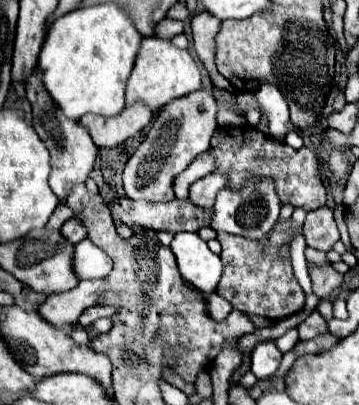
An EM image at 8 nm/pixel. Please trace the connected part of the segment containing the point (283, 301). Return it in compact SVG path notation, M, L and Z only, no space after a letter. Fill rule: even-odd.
M292 223L276 225L274 231L264 241L252 241L238 235L218 233L218 241L222 243L222 263L224 273L216 287L216 293L230 301L230 305L244 313L256 313L266 319L284 319L294 315L304 307L304 291L294 279L290 261L282 261L276 257L280 245L292 241Z

